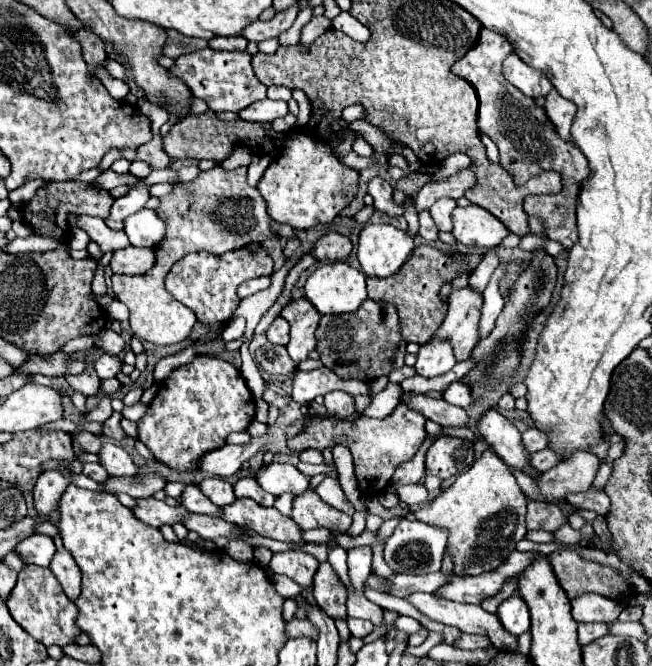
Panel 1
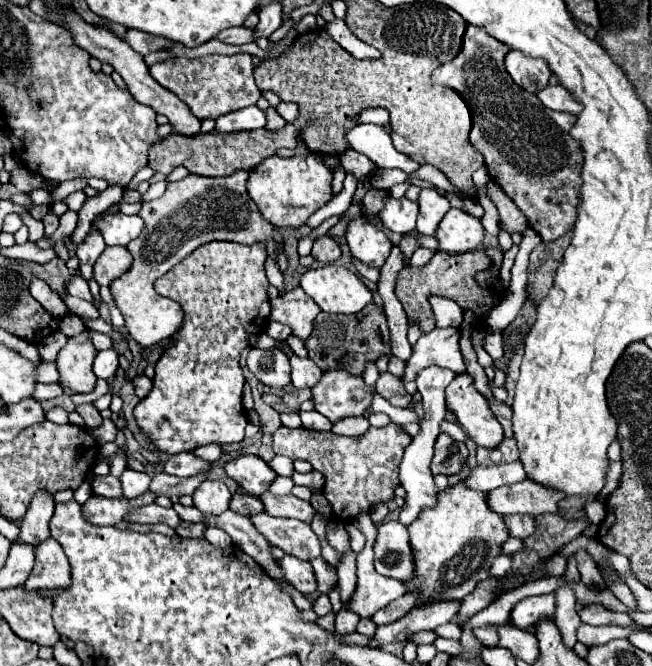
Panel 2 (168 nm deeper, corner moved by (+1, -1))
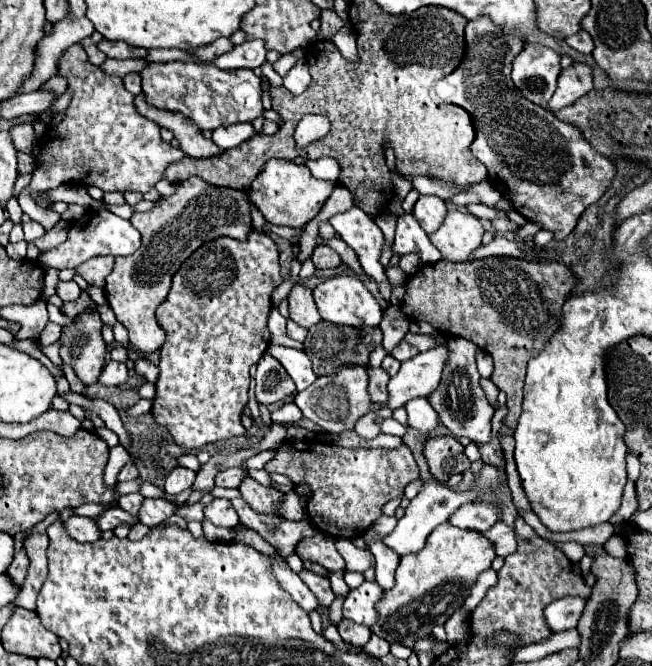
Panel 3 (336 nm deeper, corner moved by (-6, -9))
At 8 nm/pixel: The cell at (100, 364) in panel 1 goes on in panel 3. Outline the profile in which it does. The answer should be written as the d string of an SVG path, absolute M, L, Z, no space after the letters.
M111 361L105 365L101 377L99 377L99 383L101 385L107 385L107 387L117 387L117 385L123 385L127 383L129 379L129 369L125 363L117 363L117 361Z

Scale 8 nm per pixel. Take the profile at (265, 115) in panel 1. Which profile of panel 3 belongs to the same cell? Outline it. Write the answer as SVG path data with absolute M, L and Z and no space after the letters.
M239 123L239 125L215 129L211 135L211 141L227 151L227 149L233 149L233 147L241 145L243 141L251 139L253 135L255 135L255 131L253 131L251 123Z

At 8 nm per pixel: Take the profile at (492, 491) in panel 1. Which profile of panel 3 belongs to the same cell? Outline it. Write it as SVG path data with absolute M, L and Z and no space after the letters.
M449 523L435 527L419 555L403 555L399 559L395 587L385 591L377 603L379 617L371 625L371 631L387 643L413 647L417 639L431 635L435 625L443 625L461 607L477 575L489 569L493 559L495 551L491 551L491 543L483 539L483 533L459 531Z

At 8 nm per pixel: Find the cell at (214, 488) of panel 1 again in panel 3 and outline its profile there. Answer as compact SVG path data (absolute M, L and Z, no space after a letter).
M213 499L213 503L209 503L205 507L205 517L217 527L235 527L235 525L239 525L239 515L231 507L229 499Z

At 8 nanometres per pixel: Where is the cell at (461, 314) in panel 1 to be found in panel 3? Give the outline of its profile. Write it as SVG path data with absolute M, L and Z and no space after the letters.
M435 347L415 355L401 363L401 369L387 383L391 410L407 405L407 401L417 397L427 397L439 383L443 363L447 359L447 347Z

